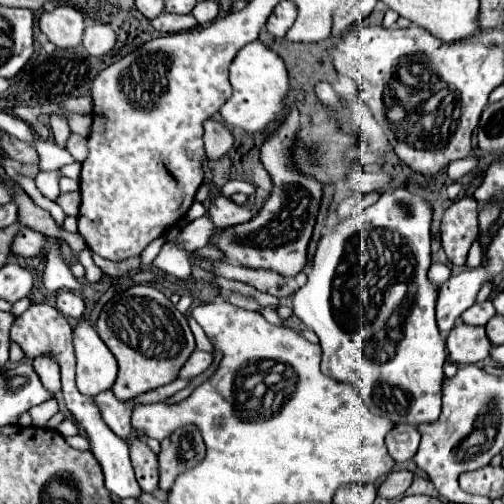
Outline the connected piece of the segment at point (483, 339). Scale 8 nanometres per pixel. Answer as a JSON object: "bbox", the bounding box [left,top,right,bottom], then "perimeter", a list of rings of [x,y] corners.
{"bbox":[447,323,491,365],"perimeter":[[[457,323],[447,337],[449,357],[457,365],[479,363],[489,357],[489,349],[491,349],[491,343],[485,335],[485,327],[481,325]]]}

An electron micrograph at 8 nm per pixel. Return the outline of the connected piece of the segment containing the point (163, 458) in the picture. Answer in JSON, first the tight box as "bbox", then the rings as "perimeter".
{"bbox":[159,425,205,491],"perimeter":[[[193,425],[179,427],[161,441],[161,453],[159,453],[159,487],[163,491],[169,491],[175,483],[175,477],[181,471],[187,471],[201,463],[205,455],[205,443],[201,439],[201,433]]]}

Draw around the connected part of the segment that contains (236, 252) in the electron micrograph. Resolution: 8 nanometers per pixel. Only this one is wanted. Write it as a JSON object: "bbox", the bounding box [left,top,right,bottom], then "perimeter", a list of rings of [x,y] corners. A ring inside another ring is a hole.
{"bbox":[213,107,321,277],"perimeter":[[[291,107],[281,125],[261,145],[261,163],[273,179],[273,193],[263,209],[249,223],[217,231],[213,241],[225,253],[227,261],[237,261],[251,269],[275,269],[283,277],[295,277],[307,263],[307,245],[313,235],[315,219],[321,207],[321,185],[291,167],[291,145],[299,131],[297,107]]]}

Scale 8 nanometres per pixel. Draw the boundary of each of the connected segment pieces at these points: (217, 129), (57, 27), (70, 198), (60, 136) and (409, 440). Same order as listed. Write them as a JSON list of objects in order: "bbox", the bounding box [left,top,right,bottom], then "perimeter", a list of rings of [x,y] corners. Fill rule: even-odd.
[{"bbox":[203,119,233,159],"perimeter":[[[213,119],[205,121],[203,141],[205,141],[207,159],[219,159],[219,157],[223,157],[233,147],[231,131],[223,123],[213,121]]]},{"bbox":[39,7,85,49],"perimeter":[[[57,7],[51,13],[45,11],[39,17],[39,29],[47,35],[51,43],[55,43],[61,49],[69,49],[81,43],[85,19],[73,7]]]},{"bbox":[55,193,81,215],"perimeter":[[[59,193],[59,197],[55,199],[55,203],[67,213],[67,215],[77,215],[79,213],[79,203],[81,203],[81,195],[75,193]]]},{"bbox":[51,115,71,145],"perimeter":[[[51,115],[51,131],[55,135],[55,143],[59,143],[59,145],[65,145],[67,137],[71,135],[67,121],[63,117],[57,117],[57,115]]]},{"bbox":[385,425,421,463],"perimeter":[[[395,425],[393,431],[389,431],[389,435],[385,437],[389,455],[397,463],[413,459],[413,455],[417,453],[419,441],[421,441],[421,435],[415,425]]]}]

